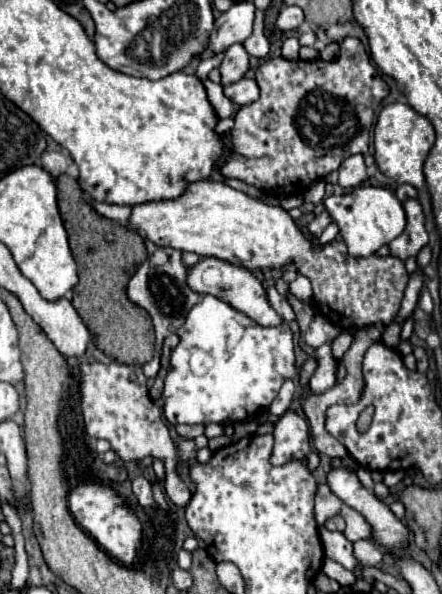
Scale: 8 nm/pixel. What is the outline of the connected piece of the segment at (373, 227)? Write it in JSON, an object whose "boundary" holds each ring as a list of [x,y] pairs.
{"boundary":[[[361,186],[343,196],[325,198],[325,208],[331,212],[333,222],[339,224],[339,232],[347,242],[351,256],[371,256],[383,244],[389,244],[405,230],[405,210],[393,190],[381,186]]]}

